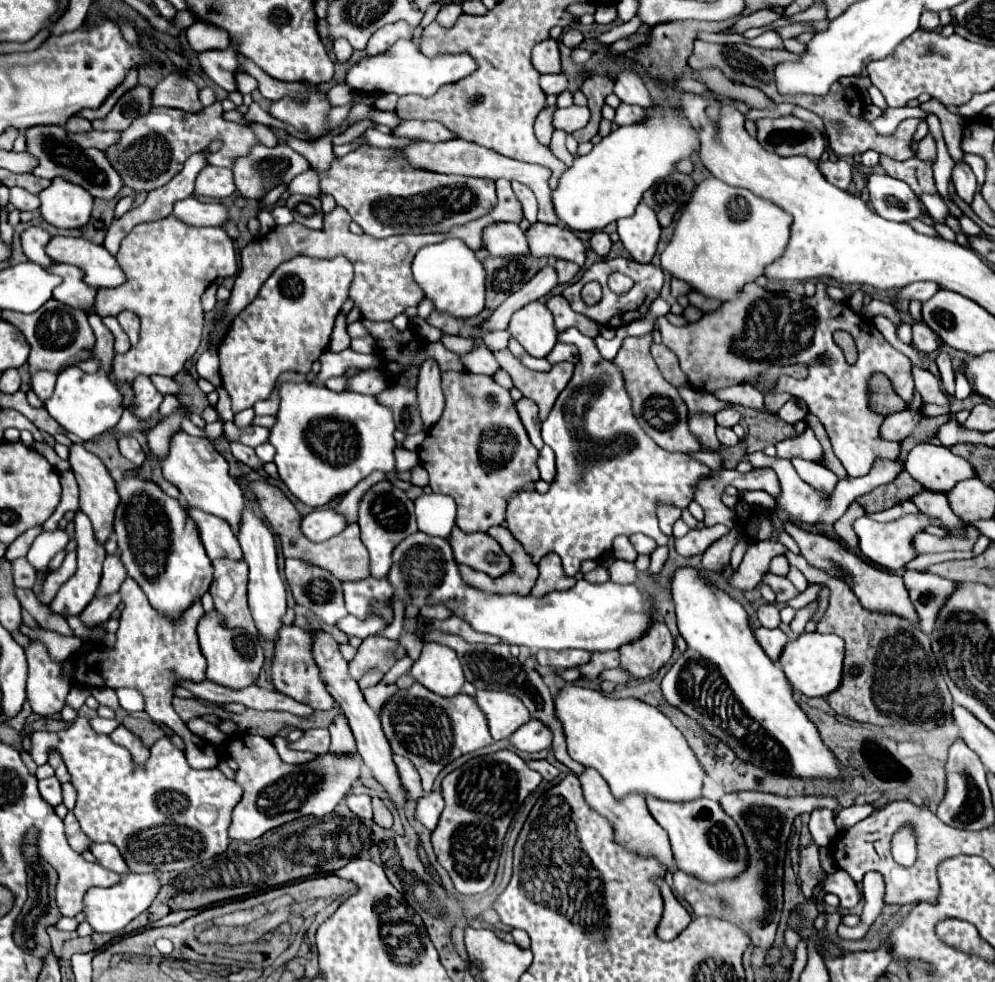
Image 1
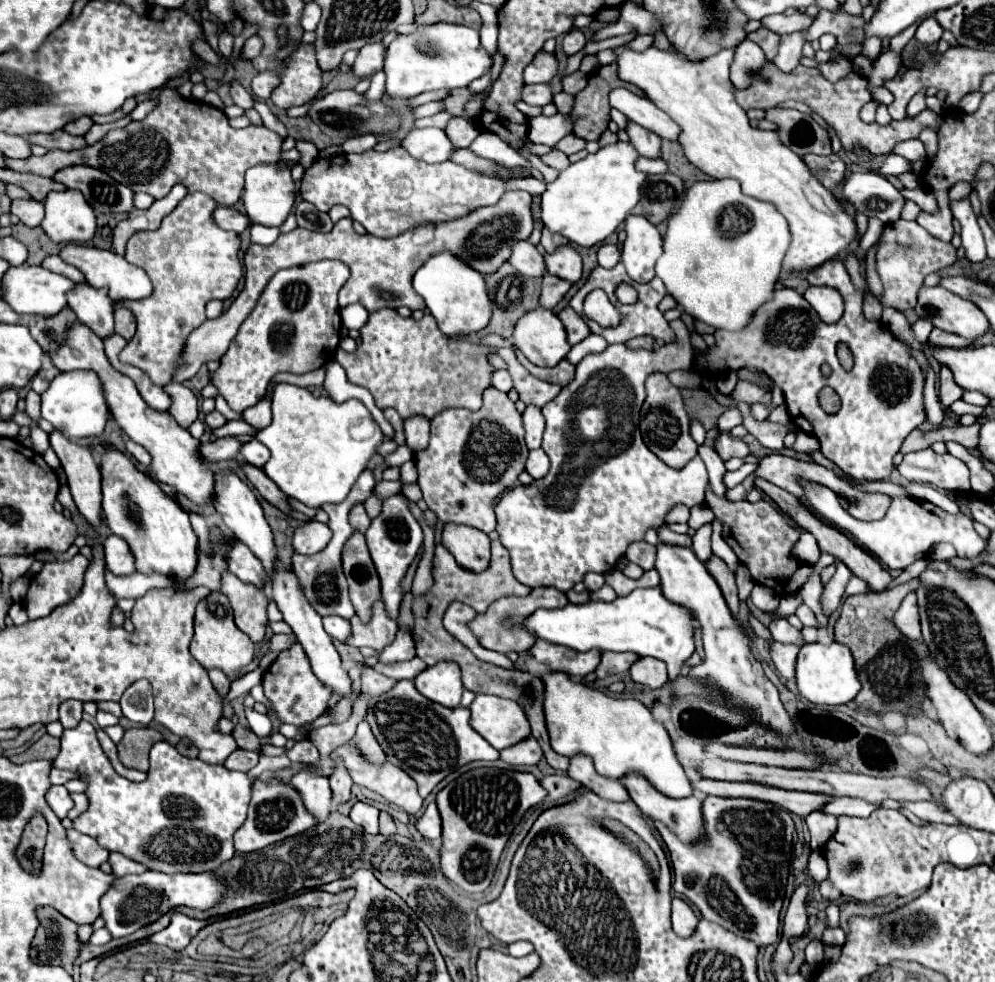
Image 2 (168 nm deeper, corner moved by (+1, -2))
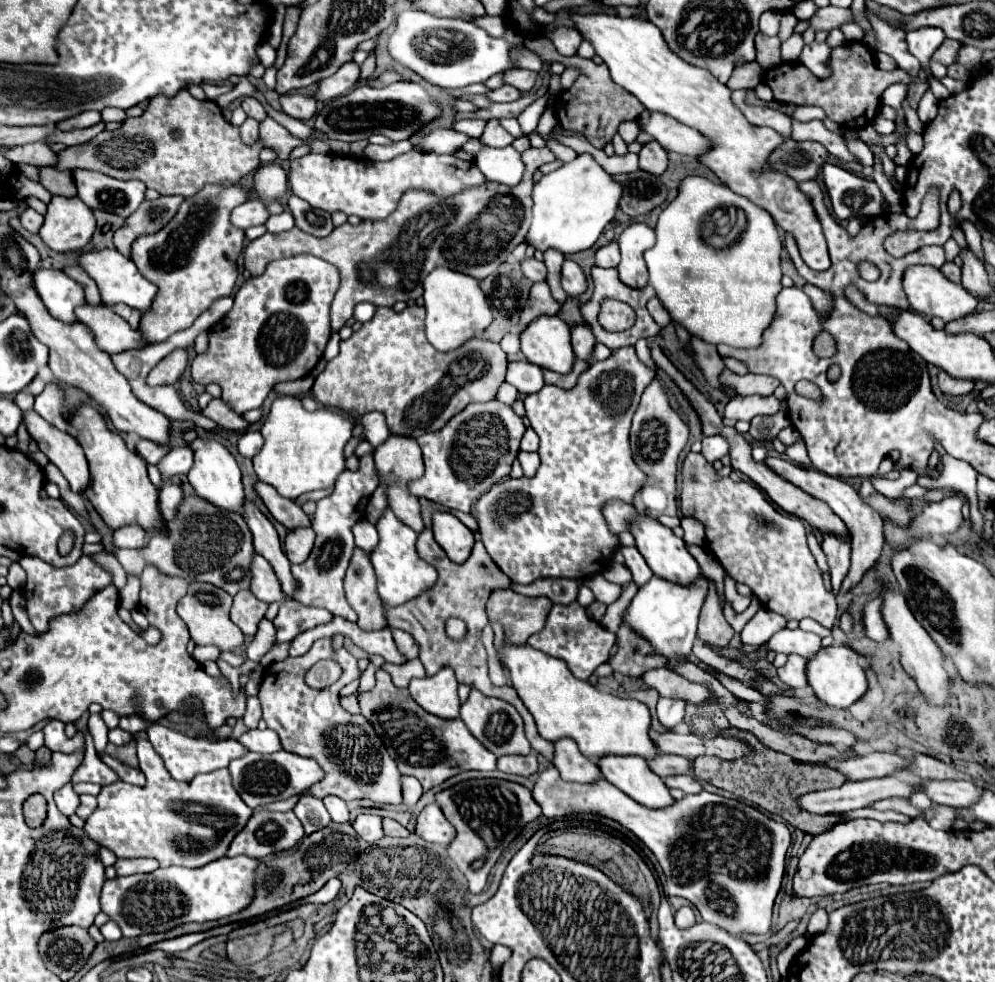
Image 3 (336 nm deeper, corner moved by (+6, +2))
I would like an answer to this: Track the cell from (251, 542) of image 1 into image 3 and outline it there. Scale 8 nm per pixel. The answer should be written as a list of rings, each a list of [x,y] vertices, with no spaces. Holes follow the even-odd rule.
[[[201,437],[191,441],[189,447],[195,453],[195,463],[187,477],[189,477],[189,483],[193,485],[193,489],[197,491],[197,495],[207,499],[209,503],[215,503],[217,507],[241,513],[245,493],[243,493],[243,485],[241,485],[241,471],[239,471],[235,457],[231,455],[231,451],[225,445],[221,445],[219,441],[201,439]]]

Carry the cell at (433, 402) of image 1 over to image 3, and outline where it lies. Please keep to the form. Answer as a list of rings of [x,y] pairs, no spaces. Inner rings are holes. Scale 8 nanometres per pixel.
[[[391,435],[383,445],[379,445],[375,449],[375,471],[379,477],[379,483],[385,485],[385,495],[387,495],[387,503],[391,507],[391,511],[395,513],[395,517],[409,525],[415,533],[423,531],[423,519],[421,519],[420,501],[411,495],[409,491],[409,483],[419,479],[423,475],[423,459],[421,459],[421,451],[415,439],[407,439],[407,437],[399,437],[399,435]]]

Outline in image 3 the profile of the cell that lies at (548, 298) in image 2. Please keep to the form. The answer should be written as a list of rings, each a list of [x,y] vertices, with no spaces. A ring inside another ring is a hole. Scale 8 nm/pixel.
[[[535,283],[529,295],[529,301],[521,313],[521,321],[519,321],[519,329],[517,335],[523,333],[523,329],[535,321],[541,315],[555,315],[559,311],[559,303],[555,303],[555,299],[551,299],[551,291],[547,287],[547,283]]]

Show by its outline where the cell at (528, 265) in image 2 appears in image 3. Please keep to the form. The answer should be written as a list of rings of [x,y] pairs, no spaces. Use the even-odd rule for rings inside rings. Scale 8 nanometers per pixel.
[[[525,259],[525,261],[521,263],[521,269],[523,269],[523,275],[529,277],[533,283],[545,281],[545,277],[547,277],[545,263],[541,263],[541,261],[537,261],[537,259]]]

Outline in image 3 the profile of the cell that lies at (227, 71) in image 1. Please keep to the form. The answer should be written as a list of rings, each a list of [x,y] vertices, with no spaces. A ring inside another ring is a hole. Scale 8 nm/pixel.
[[[247,97],[245,101],[243,101],[243,105],[241,105],[243,109],[245,109],[245,113],[249,115],[249,117],[253,117],[255,121],[263,121],[265,117],[267,117],[267,113],[265,113],[265,109],[263,109],[263,105],[257,101],[257,99],[253,99],[253,97]]]

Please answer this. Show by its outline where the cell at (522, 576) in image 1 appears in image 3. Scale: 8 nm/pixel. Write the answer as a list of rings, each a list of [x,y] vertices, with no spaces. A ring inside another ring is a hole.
[[[423,529],[417,537],[417,547],[419,547],[419,557],[425,559],[427,563],[431,563],[437,573],[439,573],[439,579],[435,583],[435,587],[427,593],[423,593],[419,599],[413,599],[413,601],[407,601],[403,605],[397,605],[397,607],[389,607],[387,609],[387,621],[389,621],[389,627],[393,629],[403,629],[407,631],[409,635],[413,635],[413,639],[421,645],[421,655],[419,659],[423,661],[425,669],[427,669],[427,675],[433,677],[441,667],[451,667],[455,671],[455,677],[459,683],[465,683],[469,687],[475,685],[475,689],[479,689],[483,695],[487,697],[497,697],[497,699],[503,699],[507,703],[511,703],[519,715],[523,717],[525,721],[525,735],[531,743],[531,747],[541,753],[545,759],[553,759],[553,743],[545,741],[537,731],[535,731],[535,721],[531,717],[531,713],[527,711],[527,707],[523,705],[523,701],[519,699],[517,691],[513,687],[495,687],[491,685],[489,681],[489,673],[487,673],[487,653],[483,649],[483,643],[481,643],[481,631],[483,627],[487,625],[487,615],[485,615],[485,603],[491,595],[491,591],[495,589],[505,589],[511,585],[511,581],[507,579],[507,575],[503,575],[499,571],[499,567],[493,565],[491,557],[487,555],[481,539],[477,539],[475,543],[475,549],[471,553],[471,557],[457,565],[457,563],[451,563],[445,555],[445,551],[435,543],[433,539],[433,533],[431,529]],[[449,617],[457,617],[457,619],[463,619],[465,625],[467,625],[467,635],[463,639],[451,639],[447,633],[445,633],[445,623]]]

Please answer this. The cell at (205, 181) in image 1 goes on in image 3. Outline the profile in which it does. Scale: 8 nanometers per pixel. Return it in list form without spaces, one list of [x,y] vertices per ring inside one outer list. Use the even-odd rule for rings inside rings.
[[[209,183],[185,199],[177,215],[155,235],[135,241],[133,263],[159,287],[155,307],[141,319],[147,341],[159,343],[177,331],[189,329],[193,321],[219,297],[231,295],[237,281],[237,257],[243,251],[245,233],[231,225],[231,211],[251,199],[251,189],[239,183]]]

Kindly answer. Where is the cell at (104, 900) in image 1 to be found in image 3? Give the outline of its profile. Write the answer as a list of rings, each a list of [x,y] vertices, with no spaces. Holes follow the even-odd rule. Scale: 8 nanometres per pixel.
[[[237,855],[237,857],[223,857],[215,863],[209,863],[201,869],[185,869],[185,867],[169,867],[169,869],[157,869],[153,873],[145,875],[129,875],[129,877],[115,877],[105,881],[103,893],[101,893],[101,909],[103,913],[113,919],[121,931],[123,937],[139,937],[145,933],[165,933],[173,927],[185,925],[185,923],[205,923],[205,921],[217,921],[223,917],[231,917],[253,901],[255,895],[255,869],[259,867],[259,859]]]

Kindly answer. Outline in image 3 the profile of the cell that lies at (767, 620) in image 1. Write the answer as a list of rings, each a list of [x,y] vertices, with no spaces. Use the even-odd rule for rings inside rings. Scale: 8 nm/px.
[[[781,629],[777,631],[769,643],[767,643],[767,649],[765,649],[765,656],[769,651],[775,651],[775,653],[795,653],[795,655],[801,655],[803,659],[813,659],[817,655],[817,651],[821,649],[821,637],[813,635],[813,633],[805,633],[801,629]]]

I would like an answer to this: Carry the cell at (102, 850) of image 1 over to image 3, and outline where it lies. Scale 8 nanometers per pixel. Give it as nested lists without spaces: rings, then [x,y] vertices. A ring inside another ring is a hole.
[[[119,859],[115,863],[117,875],[135,875],[135,873],[151,873],[159,867],[155,859]]]

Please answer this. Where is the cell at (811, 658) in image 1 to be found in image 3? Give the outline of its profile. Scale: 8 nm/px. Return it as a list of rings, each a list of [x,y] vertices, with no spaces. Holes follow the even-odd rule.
[[[833,645],[833,647],[823,647],[815,659],[807,663],[807,681],[813,687],[815,695],[837,709],[847,709],[855,701],[859,701],[867,689],[869,689],[869,679],[867,679],[867,669],[861,661],[861,655],[853,651],[847,645]]]

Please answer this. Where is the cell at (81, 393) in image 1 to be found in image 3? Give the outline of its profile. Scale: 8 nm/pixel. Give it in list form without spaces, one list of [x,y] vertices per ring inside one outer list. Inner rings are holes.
[[[47,385],[41,395],[35,397],[35,411],[49,423],[63,415],[63,391],[59,385]]]

